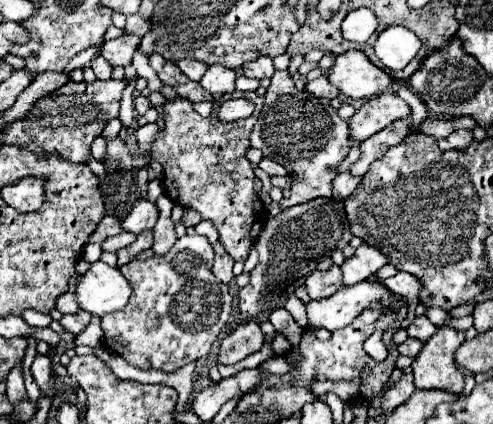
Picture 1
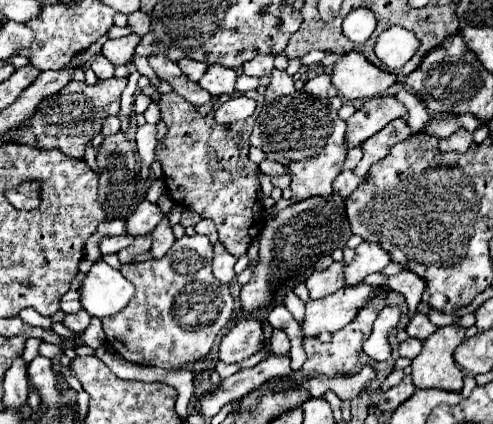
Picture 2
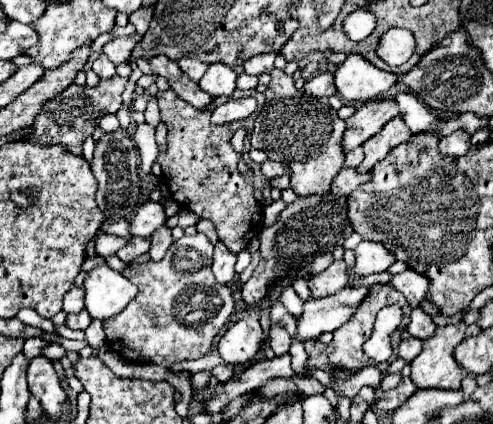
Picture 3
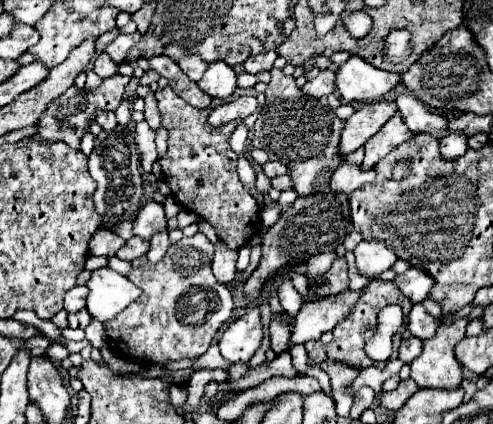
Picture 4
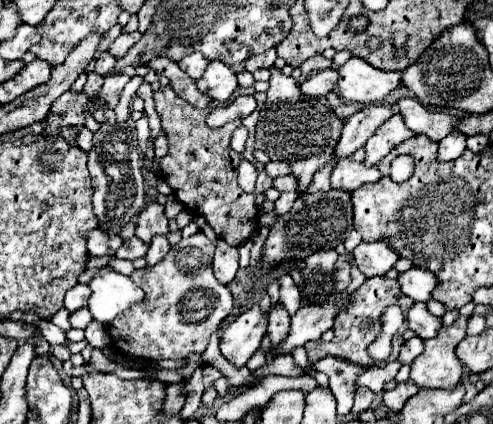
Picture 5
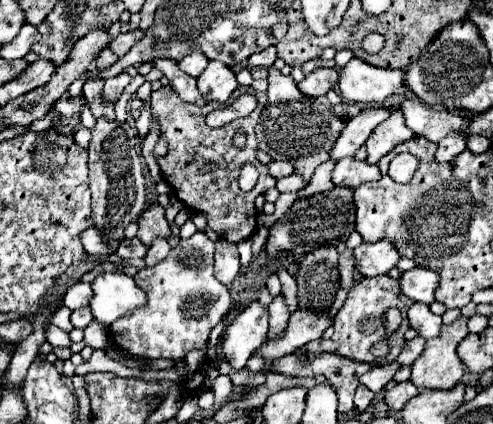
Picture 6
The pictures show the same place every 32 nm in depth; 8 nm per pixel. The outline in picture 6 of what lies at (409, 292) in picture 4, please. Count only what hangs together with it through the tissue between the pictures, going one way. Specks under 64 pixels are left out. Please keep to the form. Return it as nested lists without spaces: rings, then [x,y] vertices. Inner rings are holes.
[[[414,268],[400,276],[400,286],[402,286],[402,292],[414,302],[432,304],[434,290],[438,288],[438,274],[426,268]]]

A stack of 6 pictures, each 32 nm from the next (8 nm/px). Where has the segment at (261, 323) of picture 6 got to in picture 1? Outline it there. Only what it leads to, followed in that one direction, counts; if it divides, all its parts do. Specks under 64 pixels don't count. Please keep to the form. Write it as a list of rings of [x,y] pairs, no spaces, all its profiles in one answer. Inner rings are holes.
[[[248,320],[238,324],[220,344],[218,362],[222,364],[236,364],[246,356],[258,352],[264,344],[264,334],[256,320]]]

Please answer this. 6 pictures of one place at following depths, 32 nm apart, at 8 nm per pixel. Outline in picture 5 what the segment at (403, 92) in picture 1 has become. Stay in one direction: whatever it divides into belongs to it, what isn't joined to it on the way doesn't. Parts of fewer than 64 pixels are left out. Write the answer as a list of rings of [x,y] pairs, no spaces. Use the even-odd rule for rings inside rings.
[[[402,98],[398,102],[398,108],[406,120],[406,126],[414,134],[424,134],[434,142],[448,136],[460,122],[456,116],[450,116],[448,112],[438,112],[422,106],[416,98]]]

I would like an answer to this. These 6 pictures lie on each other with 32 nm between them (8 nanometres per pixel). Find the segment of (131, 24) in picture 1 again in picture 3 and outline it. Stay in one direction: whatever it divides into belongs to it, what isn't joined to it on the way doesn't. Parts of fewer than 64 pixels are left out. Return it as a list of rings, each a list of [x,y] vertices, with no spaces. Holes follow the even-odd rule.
[[[144,6],[144,8],[140,8],[138,12],[134,12],[134,14],[130,16],[130,22],[136,26],[136,32],[138,32],[138,34],[146,34],[146,30],[148,30],[148,26],[150,26],[152,12],[154,12],[154,6]]]

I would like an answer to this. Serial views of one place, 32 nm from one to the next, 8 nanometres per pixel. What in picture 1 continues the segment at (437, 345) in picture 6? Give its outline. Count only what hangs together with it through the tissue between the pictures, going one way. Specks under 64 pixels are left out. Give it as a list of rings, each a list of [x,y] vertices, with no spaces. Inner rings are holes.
[[[442,326],[436,334],[424,342],[422,352],[412,362],[416,388],[438,388],[454,394],[462,394],[464,374],[454,362],[456,348],[464,342],[464,332]]]

